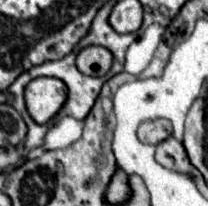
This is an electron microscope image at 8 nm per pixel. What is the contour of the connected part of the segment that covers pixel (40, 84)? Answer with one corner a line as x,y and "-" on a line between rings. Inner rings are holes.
56,77
32,79
24,91
26,109
36,123
50,121
66,101
66,87

